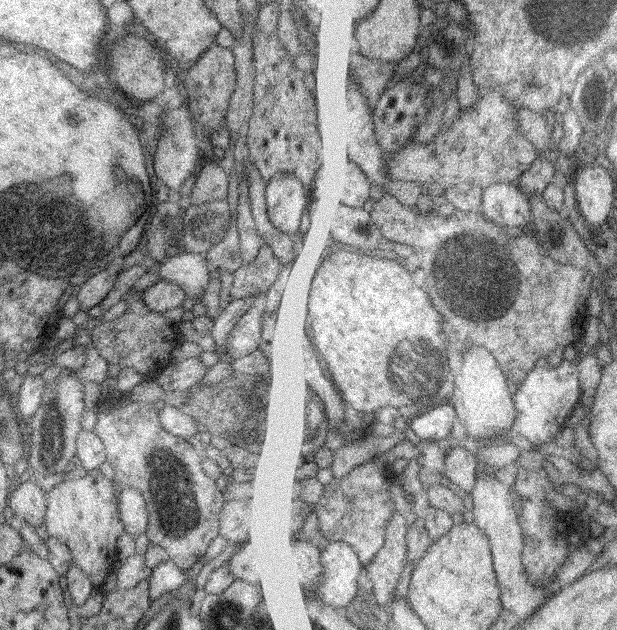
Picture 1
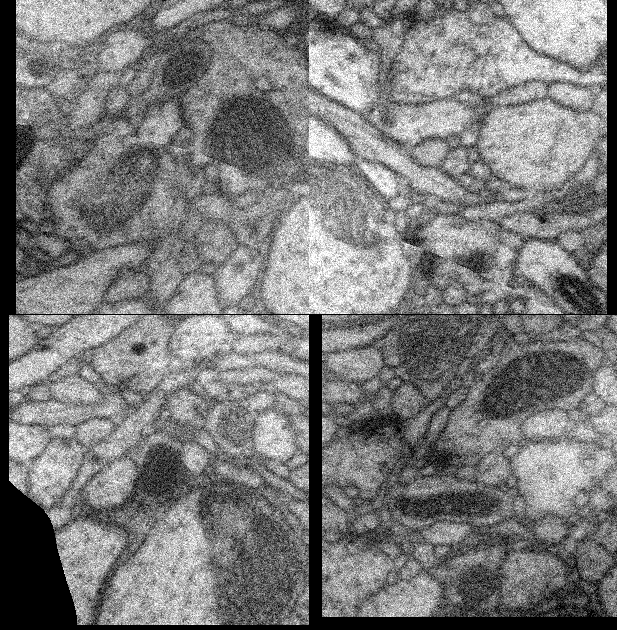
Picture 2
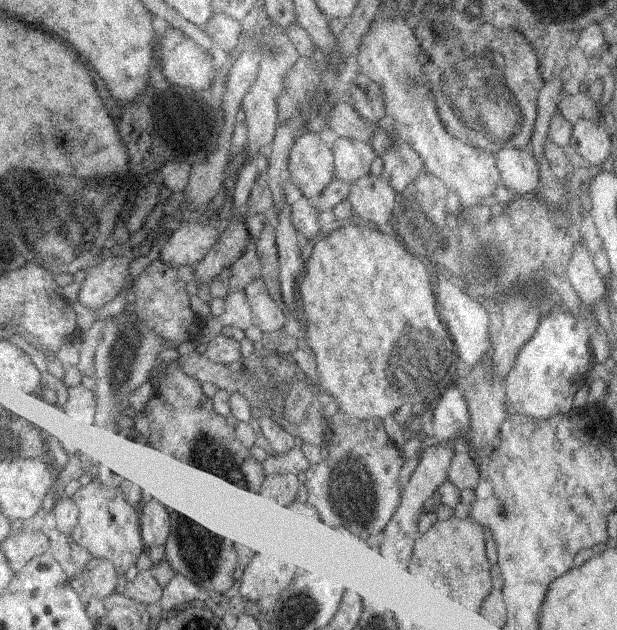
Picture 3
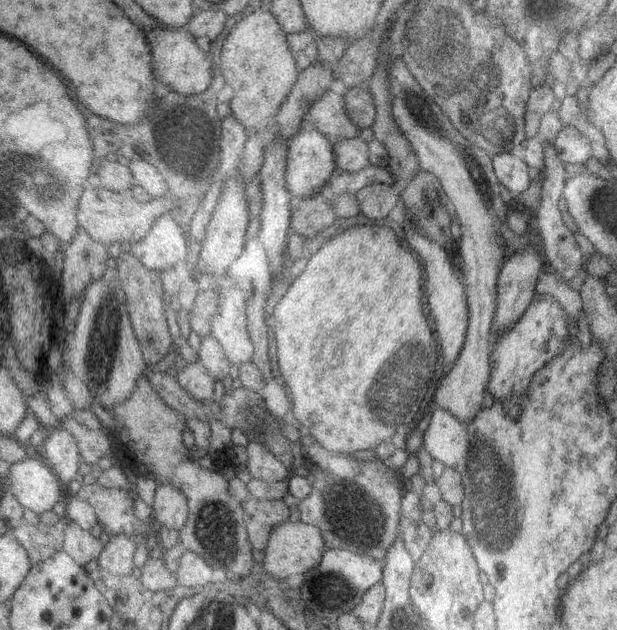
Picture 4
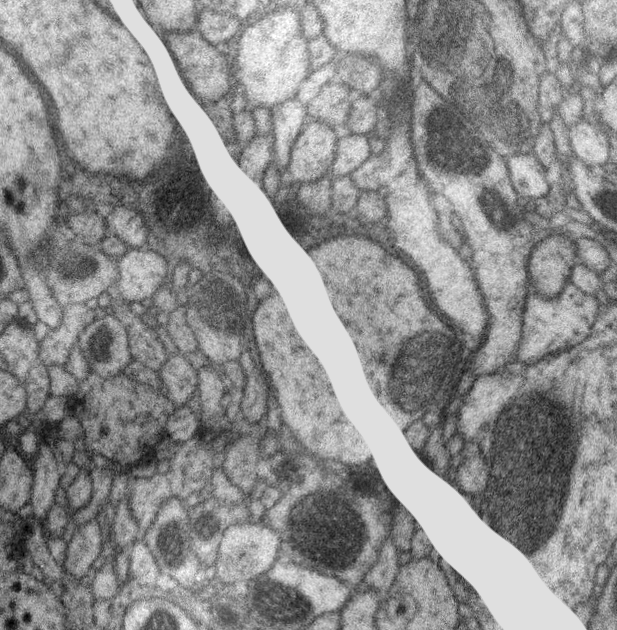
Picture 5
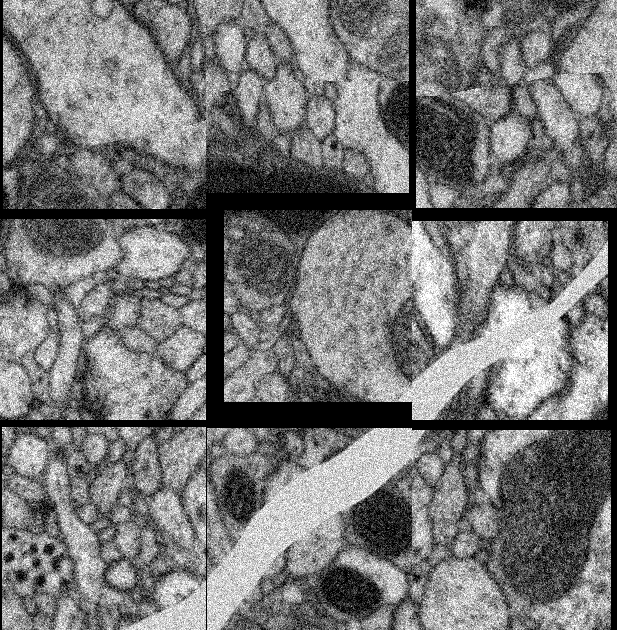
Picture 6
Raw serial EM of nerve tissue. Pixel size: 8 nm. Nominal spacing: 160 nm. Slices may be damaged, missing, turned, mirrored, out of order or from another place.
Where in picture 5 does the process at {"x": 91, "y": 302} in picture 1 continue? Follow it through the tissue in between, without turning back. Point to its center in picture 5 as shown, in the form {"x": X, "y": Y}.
{"x": 77, "y": 316}

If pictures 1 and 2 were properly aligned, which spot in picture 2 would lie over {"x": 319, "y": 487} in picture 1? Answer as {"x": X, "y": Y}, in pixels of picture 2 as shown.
{"x": 488, "y": 303}

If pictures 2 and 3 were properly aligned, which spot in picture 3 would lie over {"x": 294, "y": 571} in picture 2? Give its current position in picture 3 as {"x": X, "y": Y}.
{"x": 57, "y": 261}

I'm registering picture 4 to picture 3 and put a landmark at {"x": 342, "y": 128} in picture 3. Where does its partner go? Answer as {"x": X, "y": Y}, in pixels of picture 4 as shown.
{"x": 343, "y": 131}

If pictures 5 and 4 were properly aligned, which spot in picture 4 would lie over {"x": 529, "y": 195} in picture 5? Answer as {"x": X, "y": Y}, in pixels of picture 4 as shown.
{"x": 512, "y": 186}

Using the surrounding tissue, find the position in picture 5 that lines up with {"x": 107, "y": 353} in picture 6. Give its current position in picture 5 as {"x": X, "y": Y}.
{"x": 96, "y": 371}

